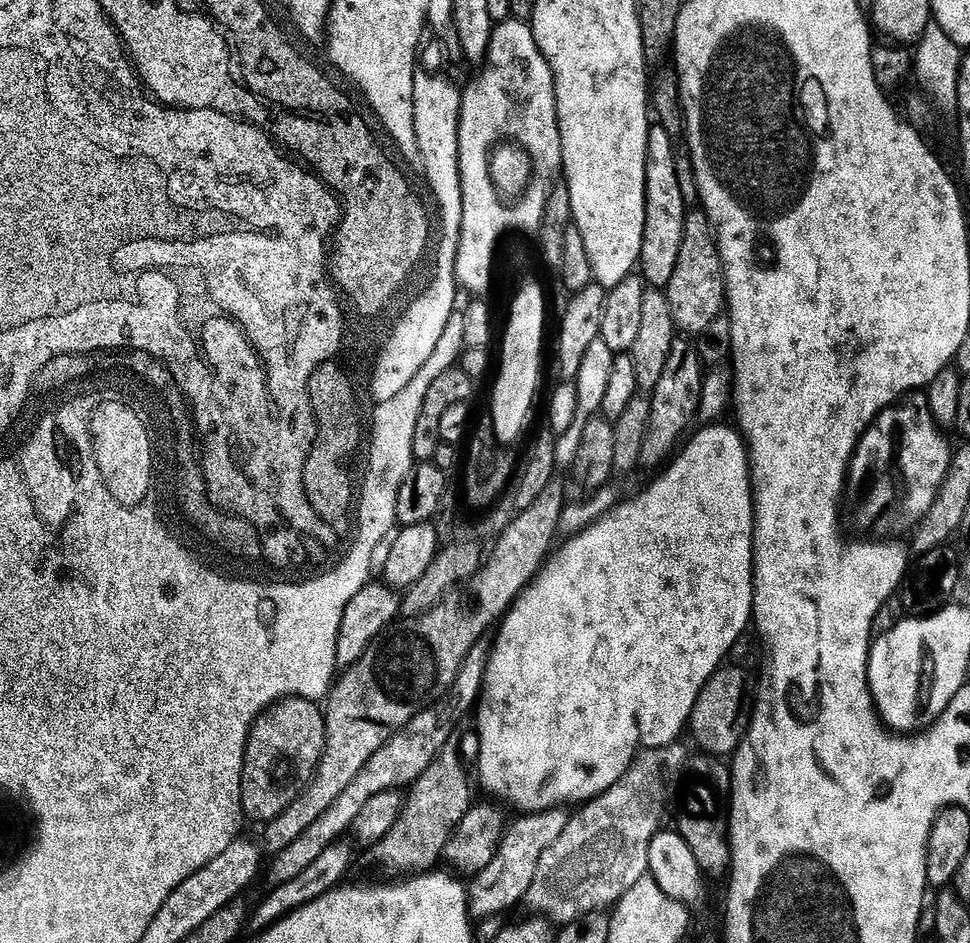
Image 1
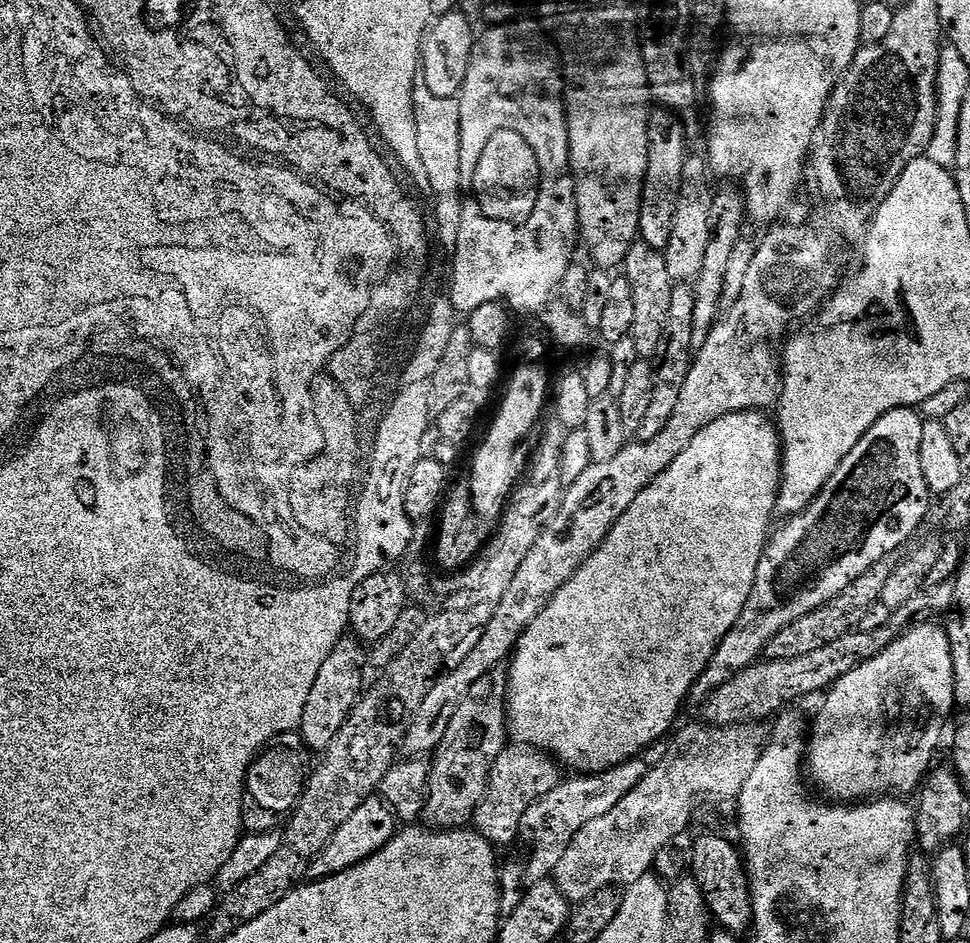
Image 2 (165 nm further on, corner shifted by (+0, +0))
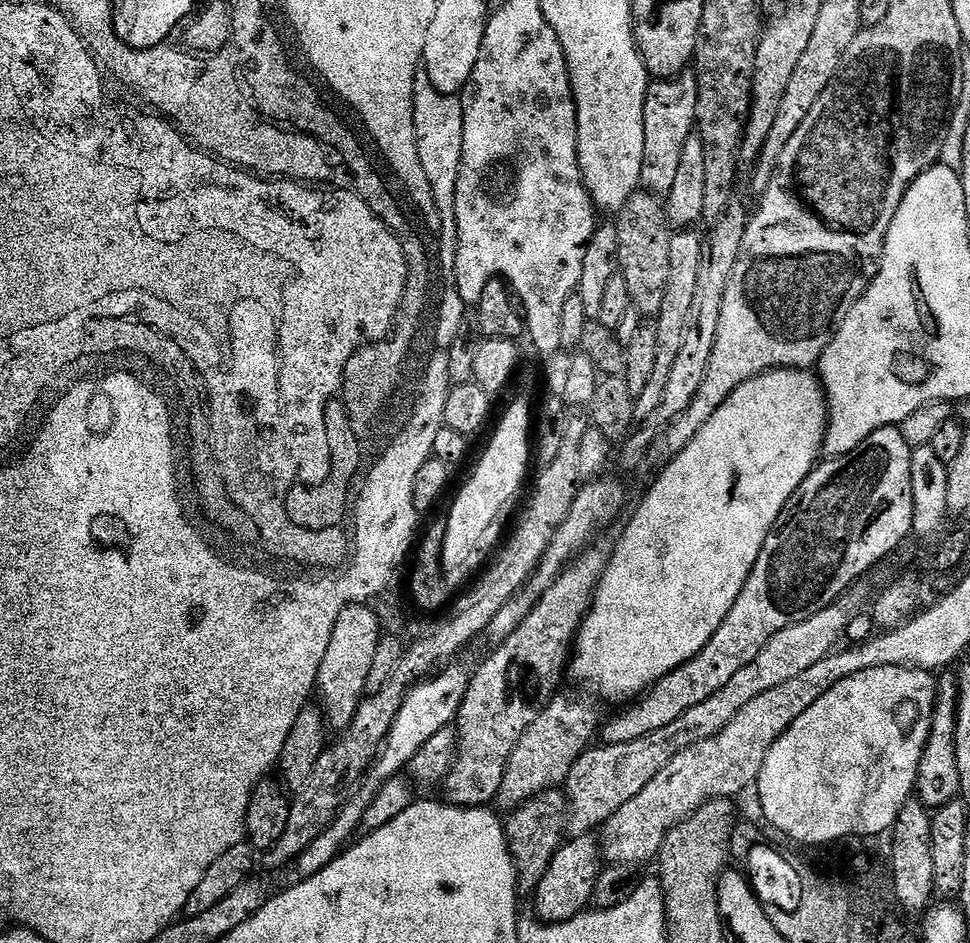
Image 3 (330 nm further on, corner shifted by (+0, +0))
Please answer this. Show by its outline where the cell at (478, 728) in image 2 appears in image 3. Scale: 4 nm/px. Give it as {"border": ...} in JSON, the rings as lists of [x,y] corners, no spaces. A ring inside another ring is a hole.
{"border":[[[565,568],[560,577],[550,585],[546,594],[534,606],[534,610],[518,626],[496,652],[473,676],[467,681],[464,689],[464,701],[460,704],[460,711],[456,713],[454,729],[458,737],[458,747],[455,760],[447,770],[447,776],[442,781],[444,788],[443,799],[449,805],[458,808],[479,808],[488,806],[497,799],[499,787],[502,786],[504,768],[508,764],[513,750],[518,746],[519,739],[526,734],[528,727],[544,707],[557,695],[560,675],[565,675],[566,665],[570,660],[570,649],[573,647],[576,633],[580,631],[580,623],[592,608],[592,600],[584,598],[586,586],[574,588],[572,572]]]}

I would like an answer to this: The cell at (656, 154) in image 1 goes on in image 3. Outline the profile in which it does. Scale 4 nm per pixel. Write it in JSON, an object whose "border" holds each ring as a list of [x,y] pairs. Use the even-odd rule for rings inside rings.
{"border":[[[684,74],[659,86],[661,88],[651,89],[650,102],[644,108],[646,150],[640,182],[643,191],[651,192],[657,198],[664,198],[674,186],[678,165],[682,159],[682,146],[686,146],[686,138],[693,136],[696,128],[696,81],[691,75]]]}

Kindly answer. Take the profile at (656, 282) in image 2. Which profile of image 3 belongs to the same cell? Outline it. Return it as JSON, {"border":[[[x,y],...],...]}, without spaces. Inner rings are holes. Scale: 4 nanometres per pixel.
{"border":[[[636,191],[626,202],[626,206],[618,213],[615,221],[620,239],[620,267],[624,274],[626,286],[629,287],[631,305],[638,309],[641,317],[656,318],[662,307],[662,298],[666,295],[666,286],[670,282],[670,244],[674,235],[668,222],[668,214],[665,205],[651,192]]]}

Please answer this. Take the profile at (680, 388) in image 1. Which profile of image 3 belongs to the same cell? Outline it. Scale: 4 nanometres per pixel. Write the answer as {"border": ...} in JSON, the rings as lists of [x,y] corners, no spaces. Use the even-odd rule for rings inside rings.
{"border":[[[682,230],[675,233],[670,244],[670,282],[666,286],[666,295],[662,298],[662,307],[656,317],[656,363],[644,392],[635,397],[634,419],[637,423],[647,423],[659,402],[664,397],[666,384],[669,382],[670,370],[674,360],[682,348],[682,339],[685,334],[686,320],[689,317],[691,303],[694,302],[695,285],[698,283],[698,269],[701,265],[701,235],[692,230]]]}

